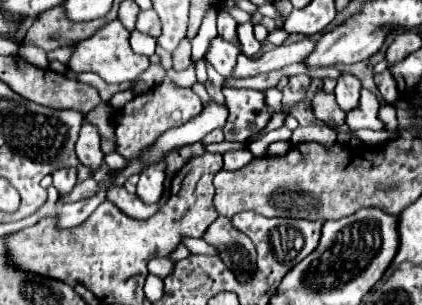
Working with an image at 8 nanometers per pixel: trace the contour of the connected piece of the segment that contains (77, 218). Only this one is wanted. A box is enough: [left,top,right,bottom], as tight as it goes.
[56,184,106,230]

